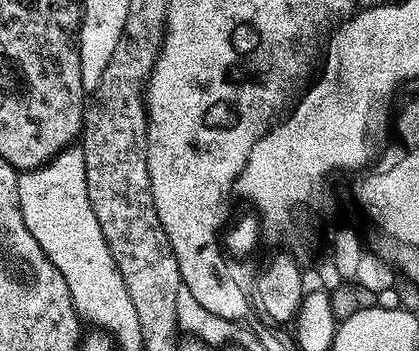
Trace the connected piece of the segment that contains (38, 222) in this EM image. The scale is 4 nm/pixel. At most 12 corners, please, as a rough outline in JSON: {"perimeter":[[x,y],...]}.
{"perimeter":[[83,148],[16,182],[26,228],[85,322],[112,325],[116,264]]}

